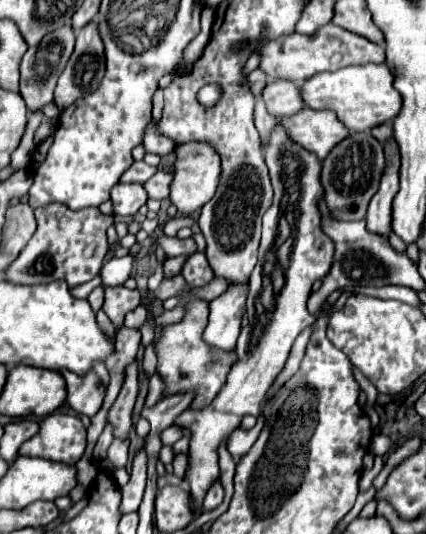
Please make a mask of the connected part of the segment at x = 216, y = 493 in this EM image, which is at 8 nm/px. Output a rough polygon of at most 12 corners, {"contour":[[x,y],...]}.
{"contour":[[220,480],[208,488],[202,506],[214,510],[224,500]]}

